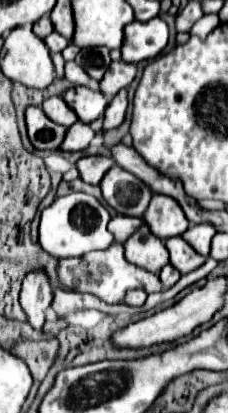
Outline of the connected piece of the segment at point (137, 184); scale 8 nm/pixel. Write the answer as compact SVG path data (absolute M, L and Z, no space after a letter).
M114 166L100 182L104 200L118 212L126 216L142 218L148 208L154 192L140 178L130 174L128 170Z

